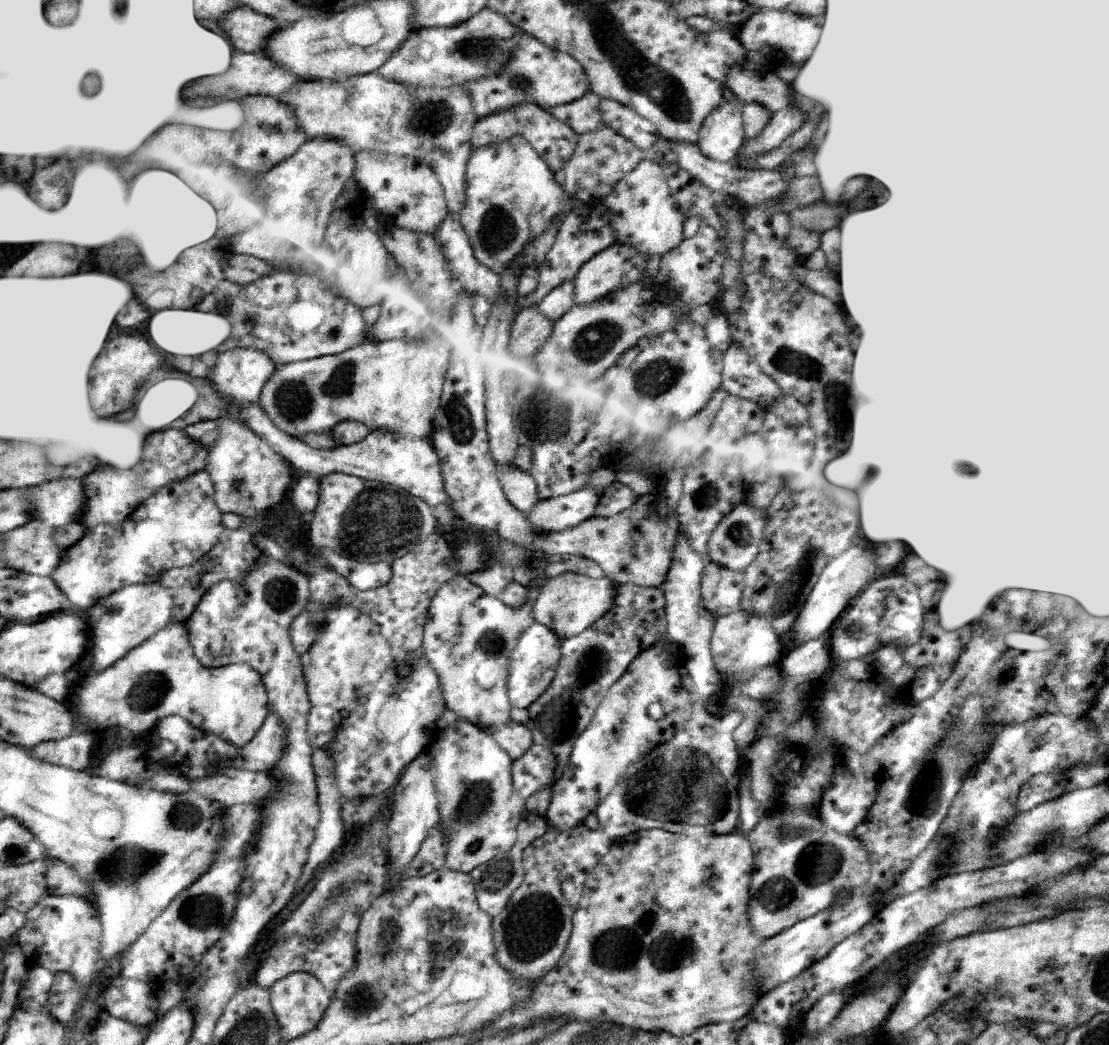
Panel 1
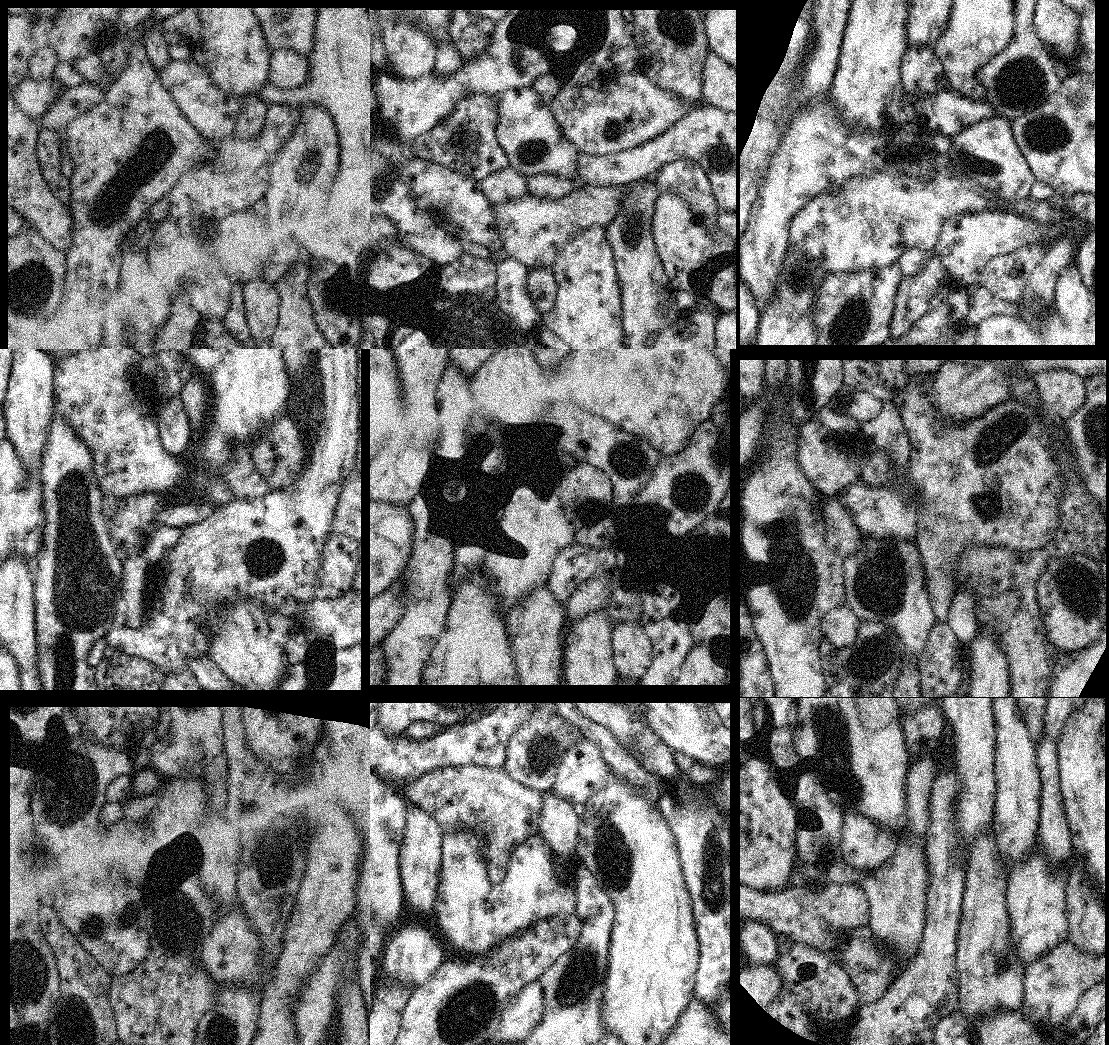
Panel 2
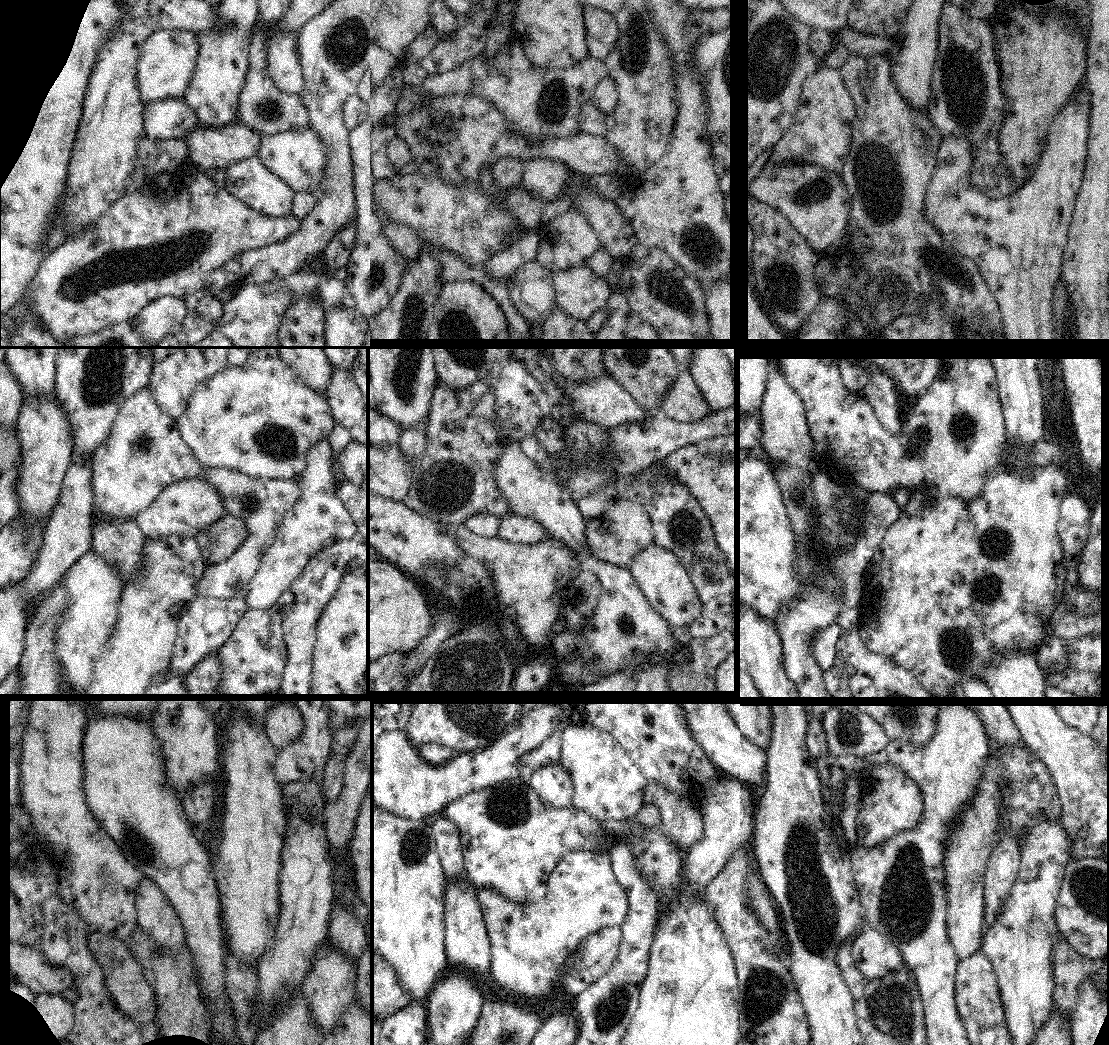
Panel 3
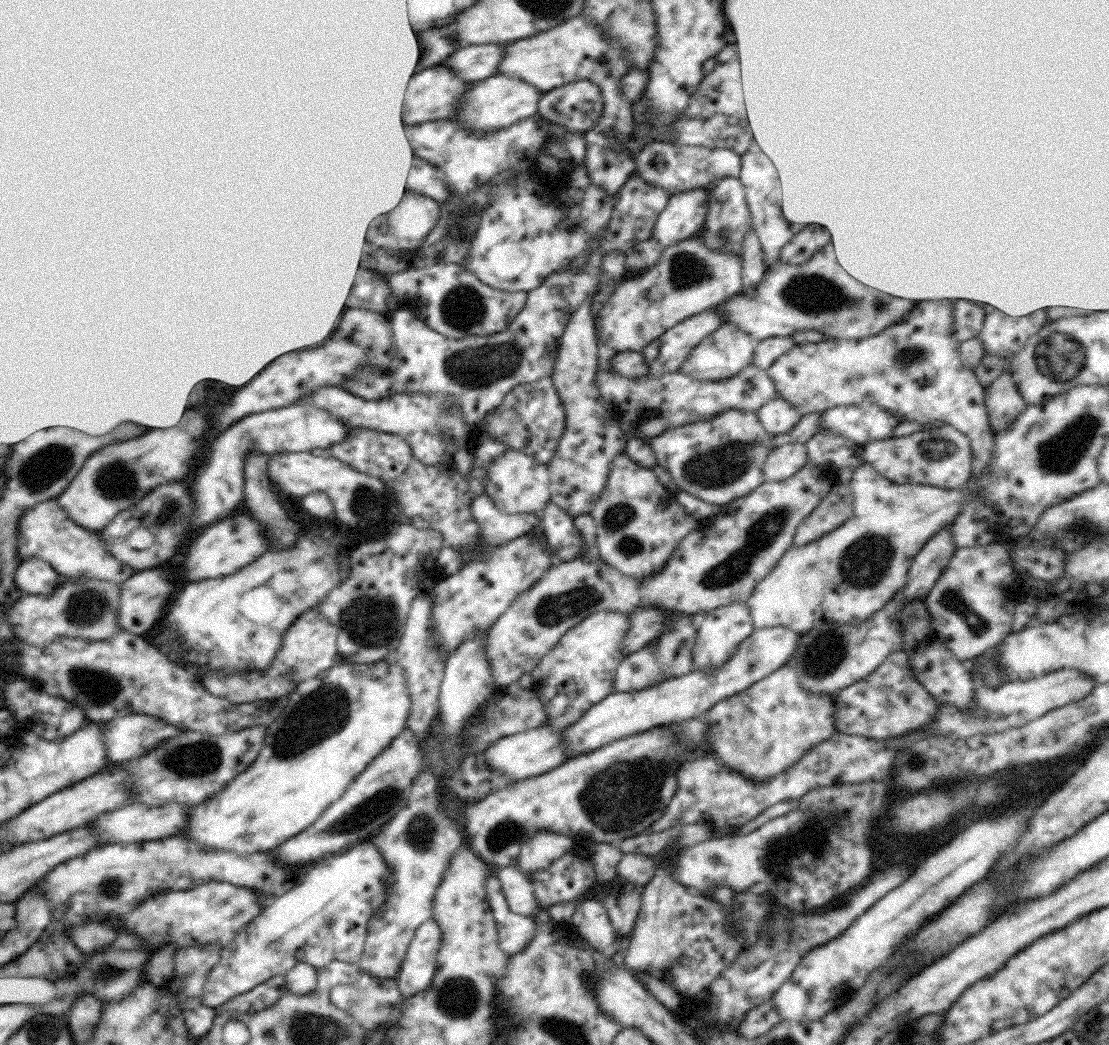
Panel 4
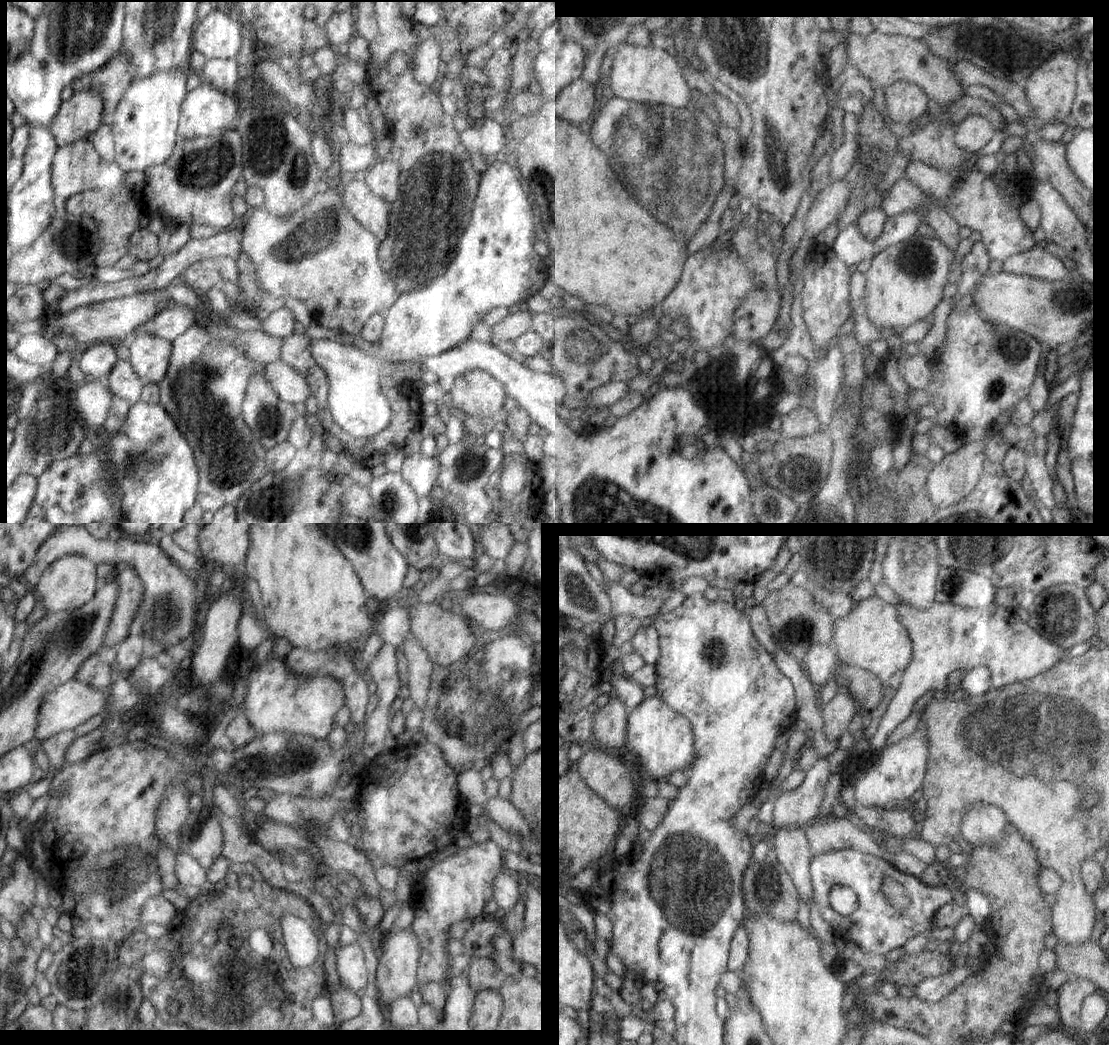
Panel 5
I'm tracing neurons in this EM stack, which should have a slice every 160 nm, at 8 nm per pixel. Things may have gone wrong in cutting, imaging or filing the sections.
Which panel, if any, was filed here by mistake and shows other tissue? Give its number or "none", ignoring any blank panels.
5

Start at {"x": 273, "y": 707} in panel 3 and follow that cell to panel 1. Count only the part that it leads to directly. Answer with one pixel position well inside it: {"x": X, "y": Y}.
{"x": 241, "y": 374}

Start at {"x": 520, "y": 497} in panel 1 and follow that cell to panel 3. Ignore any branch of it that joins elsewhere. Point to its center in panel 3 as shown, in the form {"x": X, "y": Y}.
{"x": 517, "y": 527}

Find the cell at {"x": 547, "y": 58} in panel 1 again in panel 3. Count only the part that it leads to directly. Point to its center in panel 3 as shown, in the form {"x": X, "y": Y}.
{"x": 160, "y": 319}

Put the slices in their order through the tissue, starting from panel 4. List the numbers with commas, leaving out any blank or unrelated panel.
4, 2, 3, 1

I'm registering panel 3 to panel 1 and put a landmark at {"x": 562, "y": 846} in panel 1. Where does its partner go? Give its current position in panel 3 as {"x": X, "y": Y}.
{"x": 839, "y": 663}

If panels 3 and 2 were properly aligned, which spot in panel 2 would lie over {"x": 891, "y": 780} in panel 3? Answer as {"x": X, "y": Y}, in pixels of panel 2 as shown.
{"x": 876, "y": 459}

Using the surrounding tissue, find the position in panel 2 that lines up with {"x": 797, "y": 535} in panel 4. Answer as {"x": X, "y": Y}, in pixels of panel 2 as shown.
{"x": 332, "y": 321}

